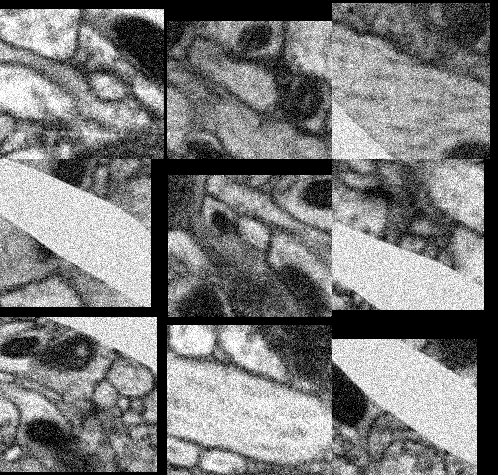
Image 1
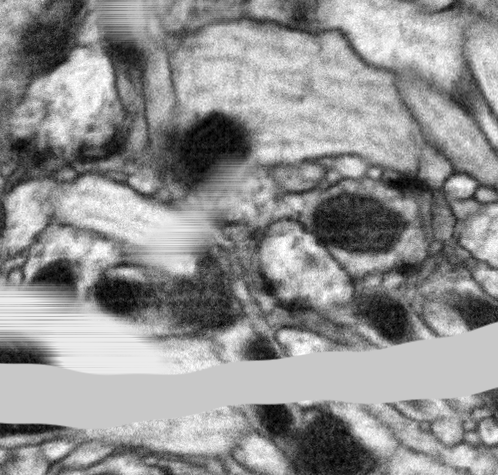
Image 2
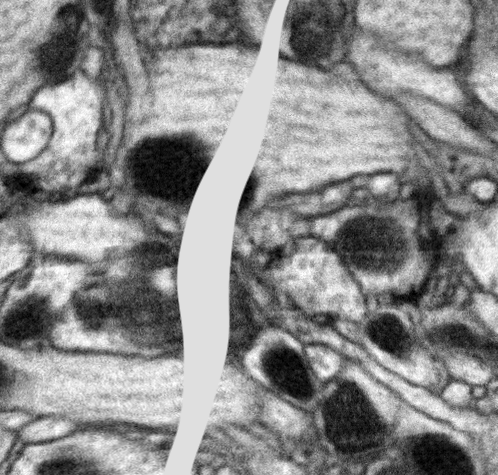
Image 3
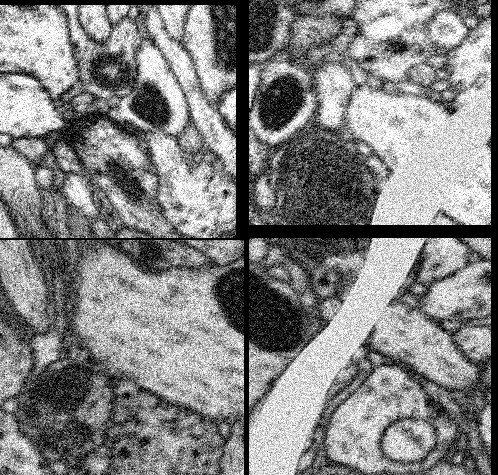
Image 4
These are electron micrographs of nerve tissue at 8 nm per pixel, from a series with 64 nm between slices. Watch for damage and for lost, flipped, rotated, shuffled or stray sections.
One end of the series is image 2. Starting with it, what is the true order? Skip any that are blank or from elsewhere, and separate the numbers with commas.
2, 3, 4, 1

